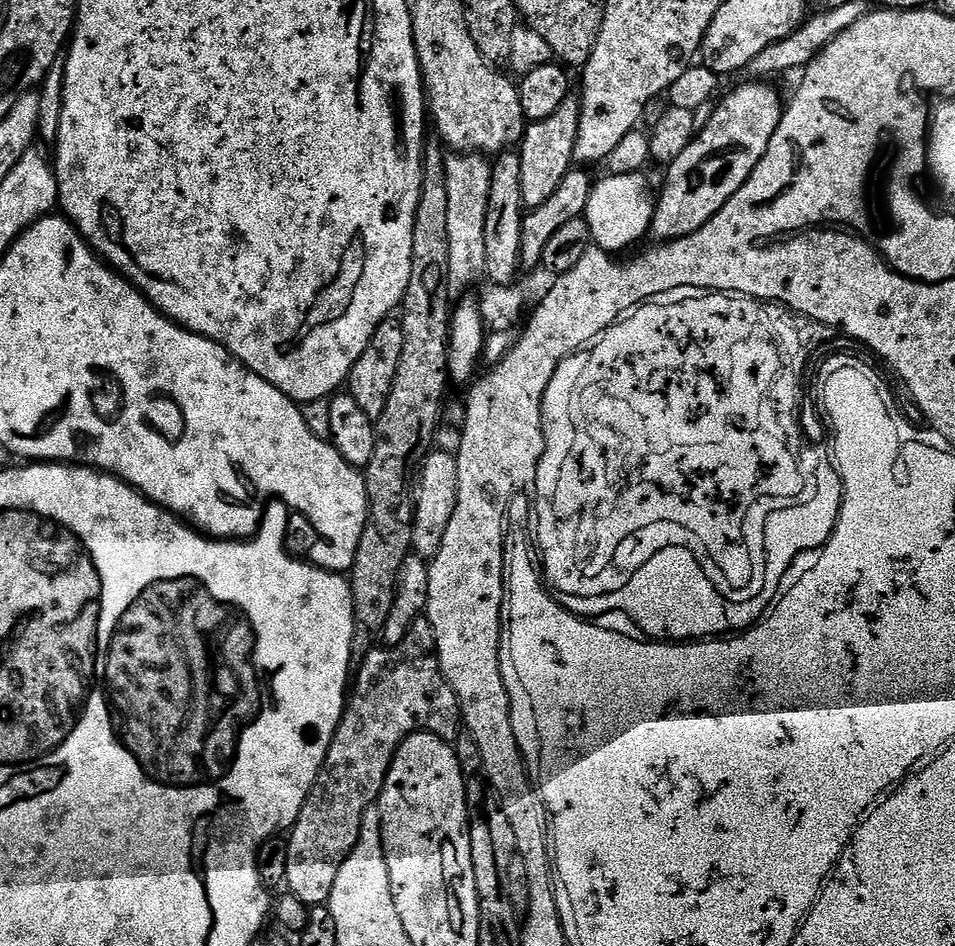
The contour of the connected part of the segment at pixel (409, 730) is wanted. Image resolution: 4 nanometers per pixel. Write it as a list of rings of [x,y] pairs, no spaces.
[[[426,618],[413,622],[405,640],[396,648],[373,647],[366,659],[359,661],[360,673],[355,673],[350,688],[350,699],[344,717],[330,742],[330,750],[320,767],[318,778],[300,811],[300,889],[299,895],[326,898],[334,890],[334,878],[342,870],[342,862],[350,858],[362,830],[362,818],[368,808],[380,799],[386,774],[396,757],[396,751],[407,736],[416,732],[447,734],[455,738],[462,731],[460,703],[448,679],[440,673],[440,660],[436,656],[434,630]]]

